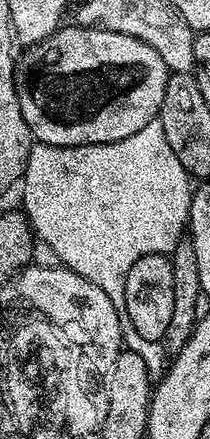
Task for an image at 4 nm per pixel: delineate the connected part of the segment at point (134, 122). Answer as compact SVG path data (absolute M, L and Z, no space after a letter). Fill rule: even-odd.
M64 24L45 42L25 49L23 53L16 63L16 95L22 116L36 142L45 142L51 146L110 144L126 140L126 136L134 136L134 132L146 128L146 124L160 117L162 96L166 96L170 71L162 56L158 56L150 44L134 36Z

